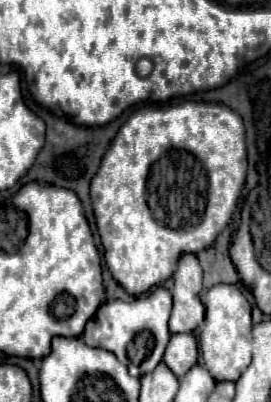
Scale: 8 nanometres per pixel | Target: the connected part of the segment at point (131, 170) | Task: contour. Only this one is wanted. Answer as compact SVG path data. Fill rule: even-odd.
M187 100L173 106L143 106L135 110L119 128L91 180L91 204L111 276L129 294L143 294L171 278L181 254L197 254L213 246L217 234L233 216L245 184L245 172L245 128L241 116L229 106Z

